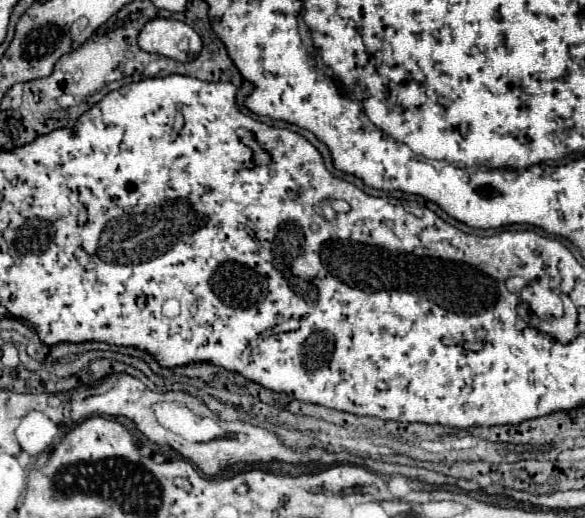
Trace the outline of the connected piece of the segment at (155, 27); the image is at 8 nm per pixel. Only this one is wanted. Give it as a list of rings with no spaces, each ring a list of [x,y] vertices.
[[[157,17],[141,29],[139,47],[147,53],[159,53],[175,61],[193,61],[203,47],[203,41],[187,23]]]

